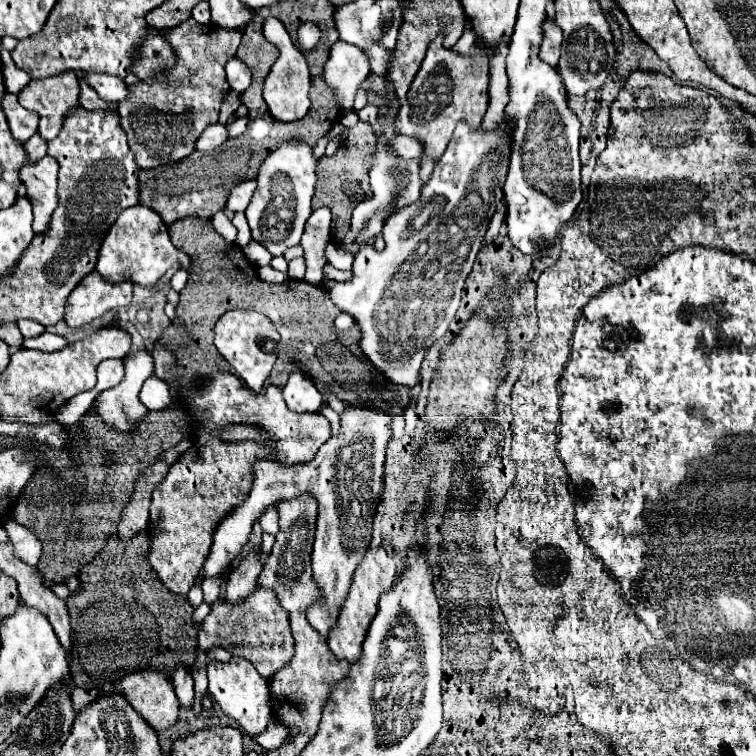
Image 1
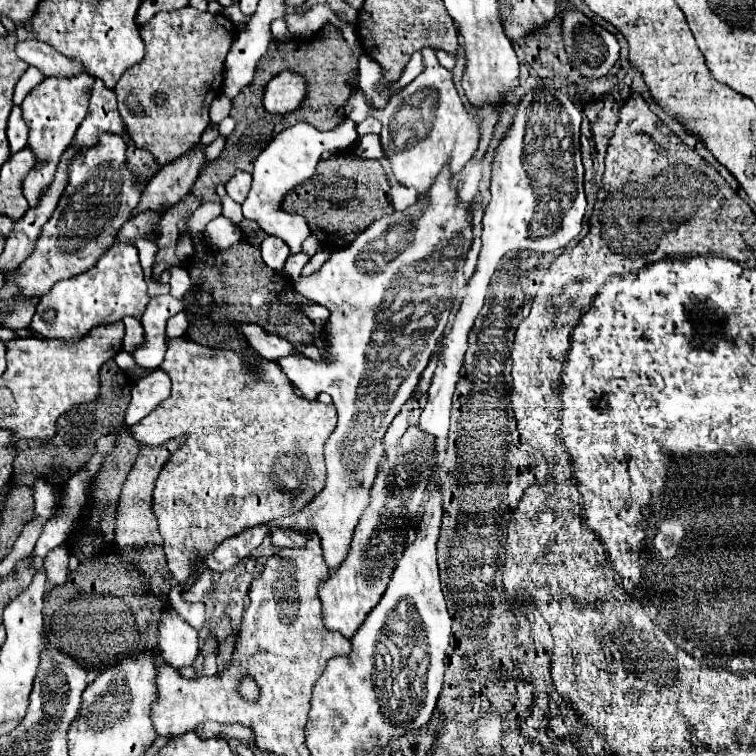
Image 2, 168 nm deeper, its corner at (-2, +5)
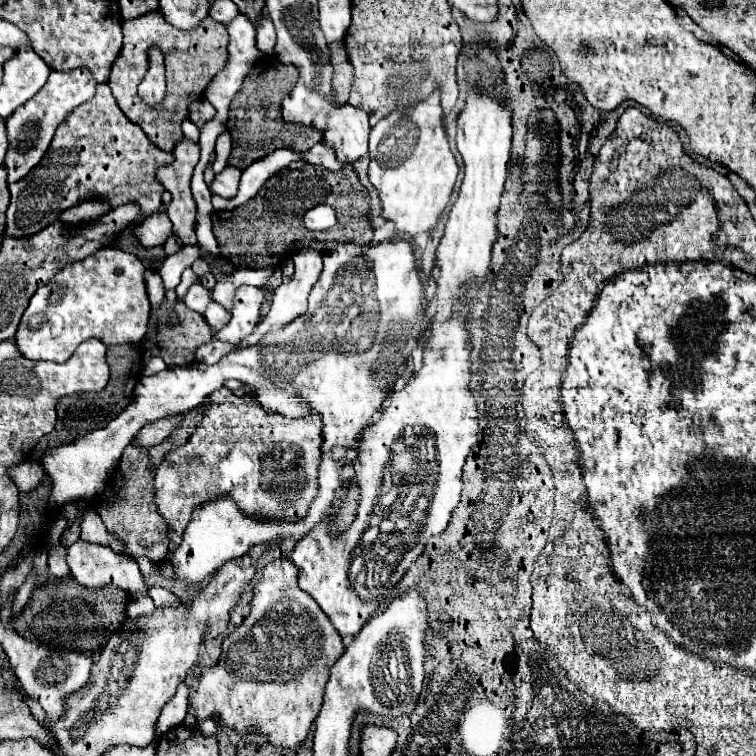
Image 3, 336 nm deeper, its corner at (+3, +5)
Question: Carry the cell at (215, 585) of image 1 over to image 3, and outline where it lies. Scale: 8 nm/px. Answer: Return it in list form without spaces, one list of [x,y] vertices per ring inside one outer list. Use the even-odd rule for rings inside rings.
[[[151,586],[149,588],[149,596],[153,598],[157,608],[173,608],[173,606],[177,608],[177,604],[181,604],[181,598],[175,596],[173,592],[169,592],[163,586]]]

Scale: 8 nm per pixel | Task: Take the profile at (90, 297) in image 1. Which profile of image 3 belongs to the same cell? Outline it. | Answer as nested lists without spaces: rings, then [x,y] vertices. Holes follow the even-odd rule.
[[[101,248],[99,254],[67,264],[33,294],[15,336],[19,350],[31,360],[63,364],[89,338],[101,338],[105,344],[135,344],[143,340],[151,312],[143,272],[143,262],[121,248]]]

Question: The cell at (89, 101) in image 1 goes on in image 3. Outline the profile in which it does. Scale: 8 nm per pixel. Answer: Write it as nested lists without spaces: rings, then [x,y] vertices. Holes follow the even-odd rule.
[[[99,84],[93,100],[75,108],[57,128],[49,152],[37,168],[23,180],[9,184],[11,204],[5,234],[13,238],[33,236],[53,224],[59,212],[91,196],[105,196],[111,206],[139,202],[143,216],[149,216],[161,206],[161,194],[165,192],[157,180],[157,168],[165,168],[171,162],[173,154],[155,148],[145,132],[119,110],[111,88]]]

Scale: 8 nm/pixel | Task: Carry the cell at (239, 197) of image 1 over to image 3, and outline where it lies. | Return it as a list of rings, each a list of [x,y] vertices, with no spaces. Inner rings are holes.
[[[227,166],[221,174],[215,176],[215,180],[211,184],[211,192],[219,194],[223,198],[233,198],[237,194],[239,180],[241,180],[241,170],[233,168],[233,166]]]

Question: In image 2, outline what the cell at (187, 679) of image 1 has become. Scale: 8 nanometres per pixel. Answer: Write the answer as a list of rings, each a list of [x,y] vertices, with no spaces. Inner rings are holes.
[[[168,608],[158,622],[158,646],[170,666],[192,666],[198,656],[198,634],[174,608]]]

